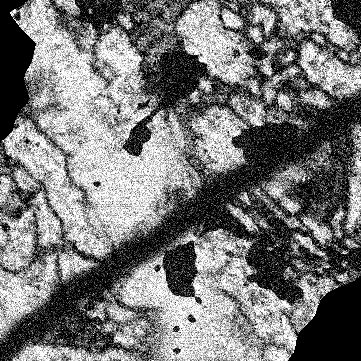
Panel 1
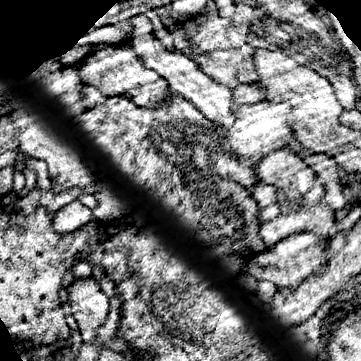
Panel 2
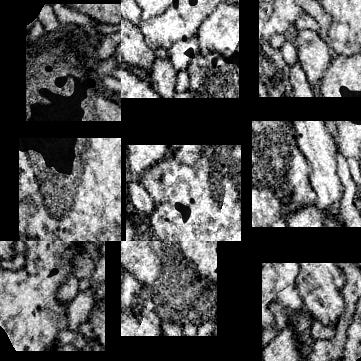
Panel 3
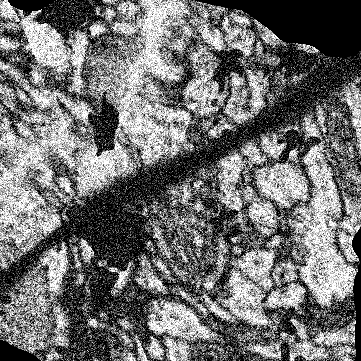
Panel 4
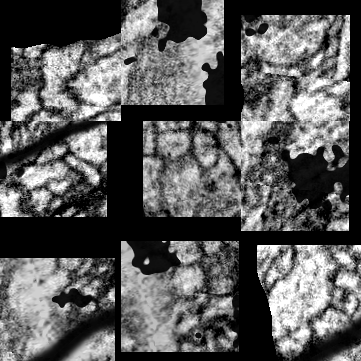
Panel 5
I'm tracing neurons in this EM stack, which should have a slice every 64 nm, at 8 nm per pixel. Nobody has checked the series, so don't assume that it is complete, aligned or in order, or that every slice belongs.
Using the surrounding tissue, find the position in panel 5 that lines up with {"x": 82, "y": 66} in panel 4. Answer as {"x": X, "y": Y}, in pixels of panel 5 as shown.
{"x": 179, "y": 294}

